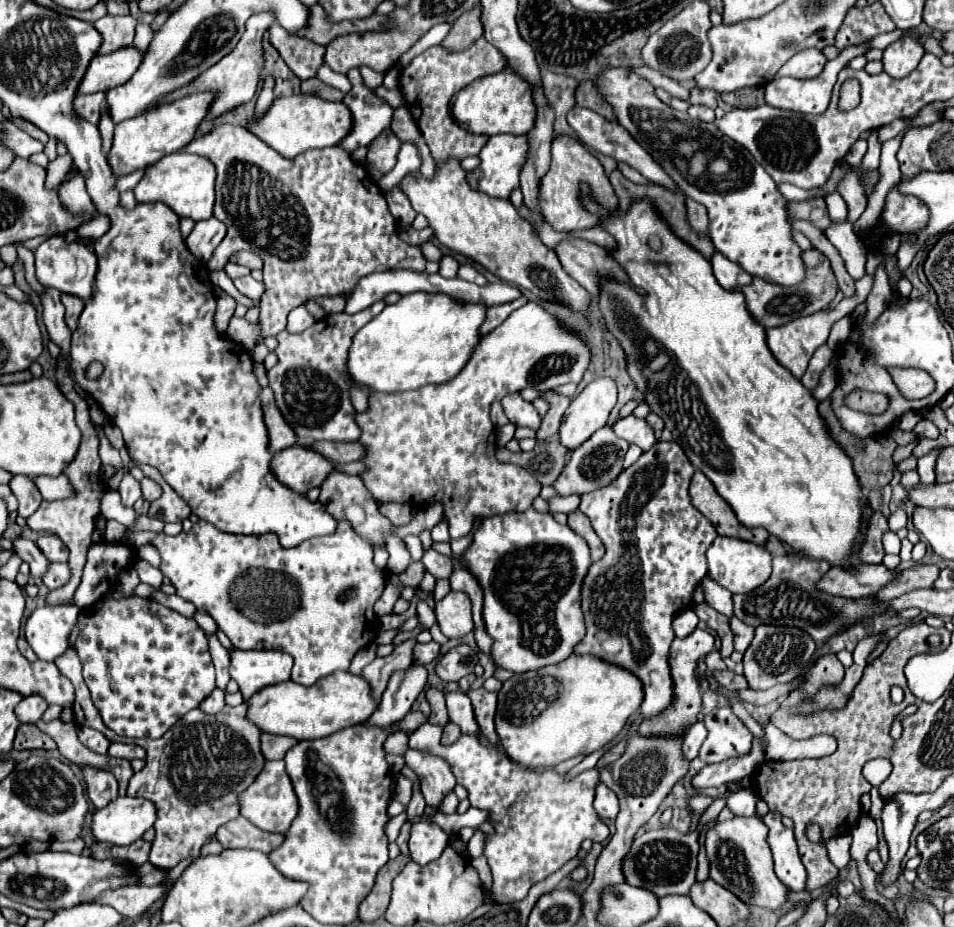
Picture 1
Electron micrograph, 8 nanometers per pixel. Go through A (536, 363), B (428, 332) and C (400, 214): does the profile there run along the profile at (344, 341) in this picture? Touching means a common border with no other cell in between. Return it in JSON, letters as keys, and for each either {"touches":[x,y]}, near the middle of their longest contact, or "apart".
{"A":{"touches":[358,425]},"B":{"touches":[352,340]},"C":"apart"}

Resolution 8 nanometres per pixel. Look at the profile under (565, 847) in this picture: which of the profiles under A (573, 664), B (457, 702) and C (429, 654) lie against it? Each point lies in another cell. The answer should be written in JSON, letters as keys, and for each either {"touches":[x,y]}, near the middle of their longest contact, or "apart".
{"A":{"touches":[513,761]},"B":{"touches":[470,733]},"C":"apart"}

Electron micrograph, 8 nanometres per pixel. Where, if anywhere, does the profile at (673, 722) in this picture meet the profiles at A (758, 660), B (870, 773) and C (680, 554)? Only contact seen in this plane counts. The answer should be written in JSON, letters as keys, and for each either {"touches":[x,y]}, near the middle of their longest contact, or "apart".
{"A":"apart","B":"apart","C":{"touches":[672,683]}}

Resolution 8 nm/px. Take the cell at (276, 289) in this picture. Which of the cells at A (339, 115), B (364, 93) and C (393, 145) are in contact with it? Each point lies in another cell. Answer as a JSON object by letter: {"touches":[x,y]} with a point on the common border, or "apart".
{"A":{"touches":[278,152]},"B":{"touches":[344,150]},"C":{"touches":[370,176]}}

